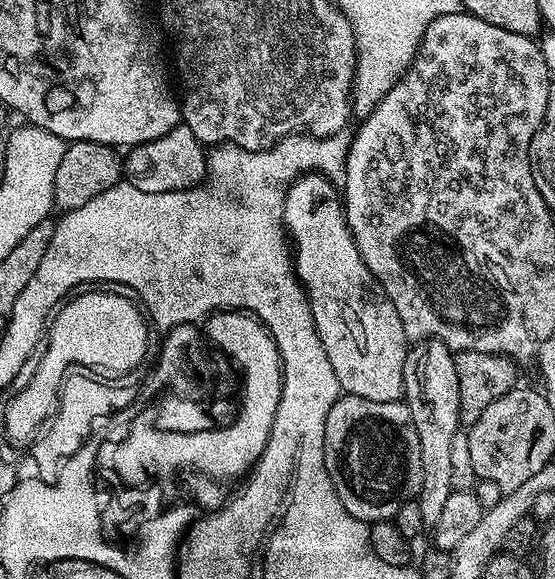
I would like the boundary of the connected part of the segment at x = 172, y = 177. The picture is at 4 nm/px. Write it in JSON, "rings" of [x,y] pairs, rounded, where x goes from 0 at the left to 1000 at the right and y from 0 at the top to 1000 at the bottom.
{"rings":[[[335,216],[306,223],[277,244],[263,244],[236,256],[222,269],[222,278],[229,314],[256,326],[256,333],[306,333],[332,330],[339,323],[359,323],[375,301],[369,249],[360,247]]]}

